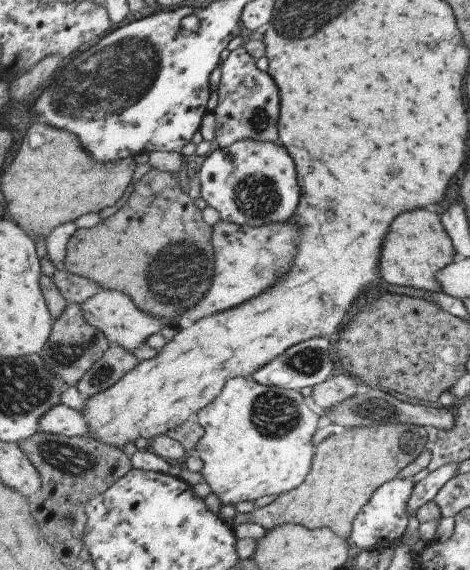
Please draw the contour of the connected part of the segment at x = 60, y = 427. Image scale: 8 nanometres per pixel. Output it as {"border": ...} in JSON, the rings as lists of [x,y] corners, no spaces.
{"border":[[[58,404],[40,419],[40,432],[68,437],[88,436],[90,427],[84,413],[68,405]]]}

